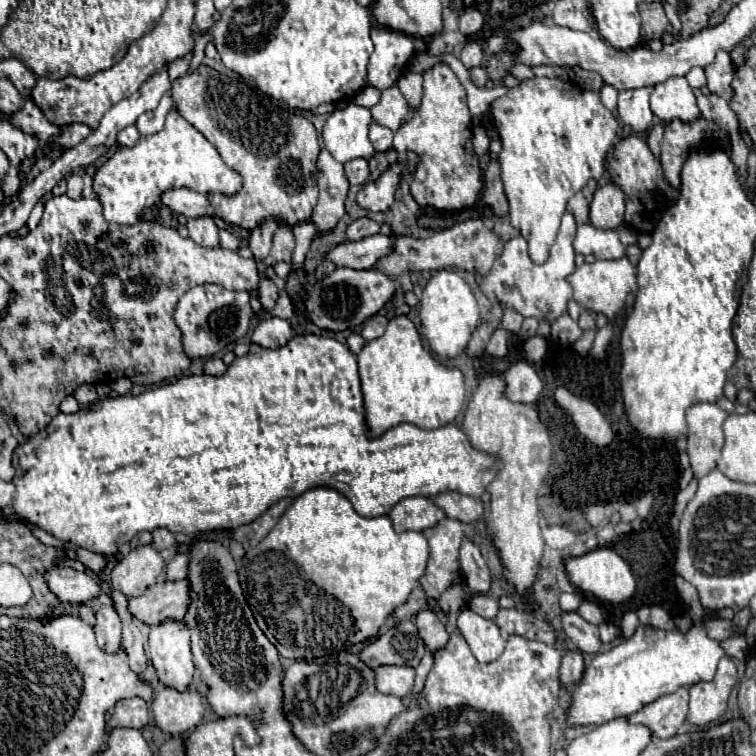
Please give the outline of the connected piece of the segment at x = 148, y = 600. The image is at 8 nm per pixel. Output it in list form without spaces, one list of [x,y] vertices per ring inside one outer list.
[[[158,581],[148,587],[140,597],[128,599],[128,611],[132,617],[146,625],[158,625],[164,621],[178,621],[188,609],[188,581],[168,583]]]

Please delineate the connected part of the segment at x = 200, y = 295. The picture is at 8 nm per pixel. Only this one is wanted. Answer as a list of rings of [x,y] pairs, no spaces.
[[[214,283],[198,285],[186,291],[174,311],[176,325],[184,335],[184,351],[190,359],[210,357],[218,353],[222,347],[242,339],[248,331],[250,317],[252,317],[252,309],[250,309],[248,291],[230,291]]]

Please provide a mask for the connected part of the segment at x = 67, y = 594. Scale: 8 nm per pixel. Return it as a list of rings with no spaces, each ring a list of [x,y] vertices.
[[[56,567],[48,571],[46,581],[52,593],[56,593],[58,599],[66,603],[82,605],[100,595],[98,581],[72,567]]]

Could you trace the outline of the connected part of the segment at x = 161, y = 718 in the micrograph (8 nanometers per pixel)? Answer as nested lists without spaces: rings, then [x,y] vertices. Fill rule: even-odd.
[[[164,687],[154,693],[150,703],[154,725],[170,735],[186,735],[190,733],[202,719],[204,707],[202,699],[196,691],[172,691]]]

